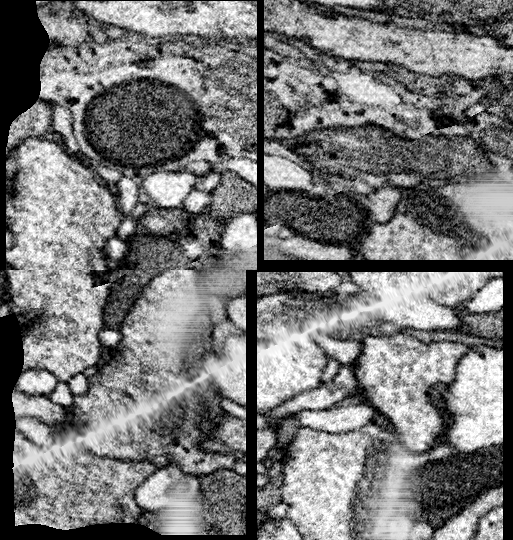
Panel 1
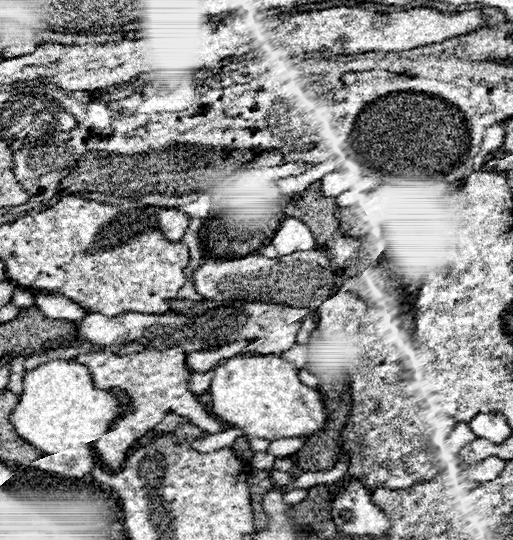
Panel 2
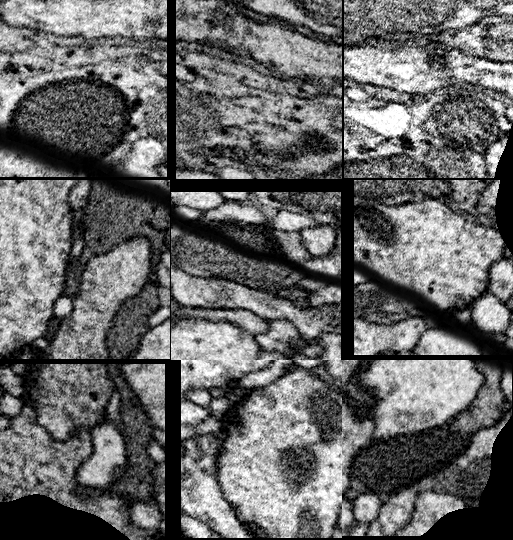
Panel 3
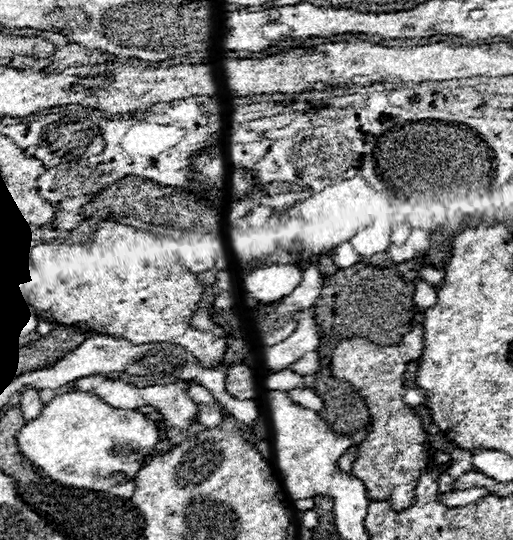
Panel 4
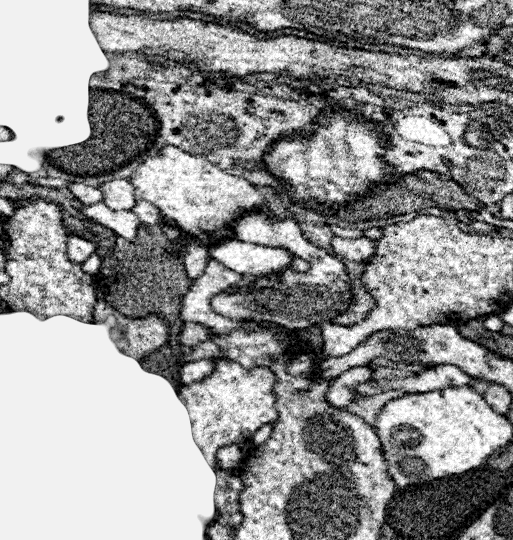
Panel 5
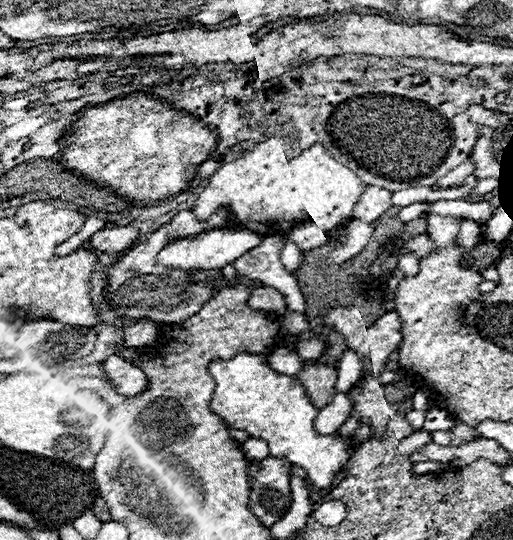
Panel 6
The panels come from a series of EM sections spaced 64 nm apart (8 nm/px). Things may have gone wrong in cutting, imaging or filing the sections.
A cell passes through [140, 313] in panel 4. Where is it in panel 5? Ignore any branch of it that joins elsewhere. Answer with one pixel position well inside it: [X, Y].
[426, 271]

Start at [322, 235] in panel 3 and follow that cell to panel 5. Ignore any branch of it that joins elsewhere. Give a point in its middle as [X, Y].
[357, 249]

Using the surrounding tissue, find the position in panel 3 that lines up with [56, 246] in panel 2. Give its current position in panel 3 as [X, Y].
[441, 252]

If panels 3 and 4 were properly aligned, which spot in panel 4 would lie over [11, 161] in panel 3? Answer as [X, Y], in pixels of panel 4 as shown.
[496, 271]

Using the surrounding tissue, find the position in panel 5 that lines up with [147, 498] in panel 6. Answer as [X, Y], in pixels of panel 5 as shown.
[341, 528]

